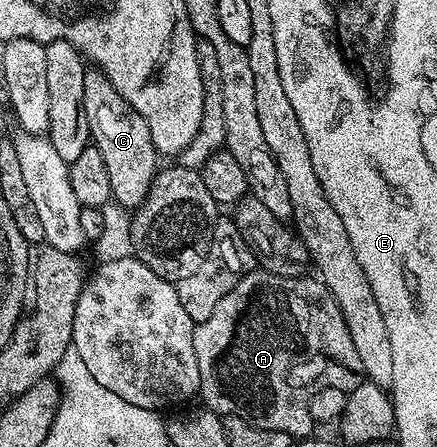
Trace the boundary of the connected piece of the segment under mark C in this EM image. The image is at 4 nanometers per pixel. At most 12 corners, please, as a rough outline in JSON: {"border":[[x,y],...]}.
{"border":[[97,68],[84,76],[90,141],[113,201],[141,206],[160,169],[148,124]]}

